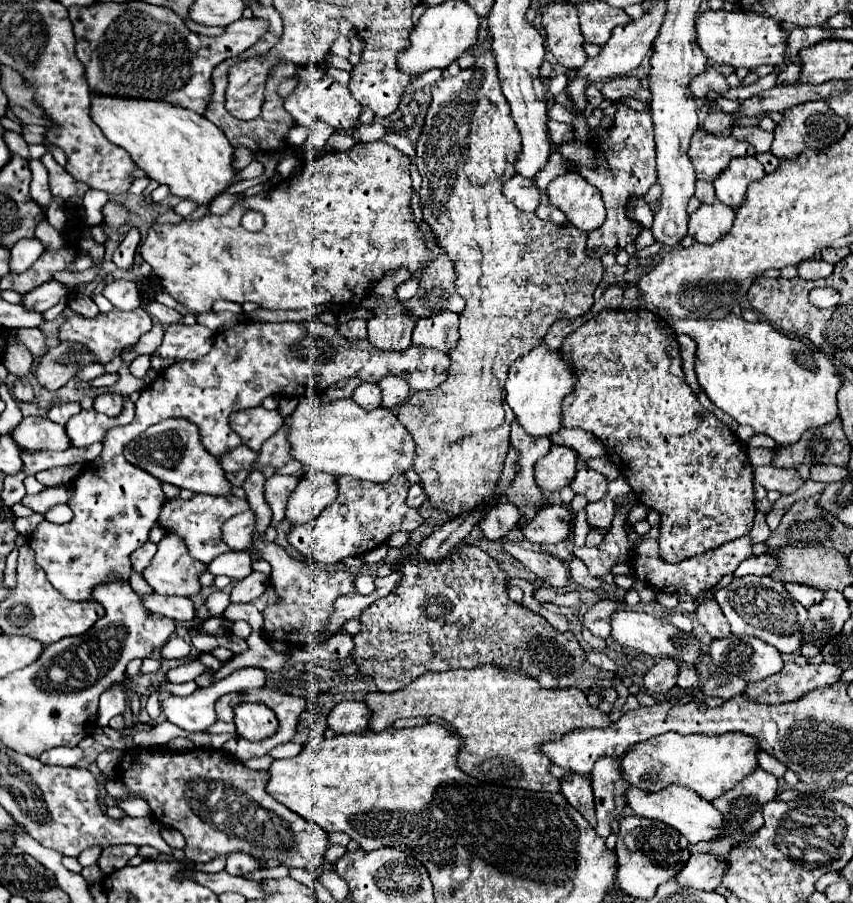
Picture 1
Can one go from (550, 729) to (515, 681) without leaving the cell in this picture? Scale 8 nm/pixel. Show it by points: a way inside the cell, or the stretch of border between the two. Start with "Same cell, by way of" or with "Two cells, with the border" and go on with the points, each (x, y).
Same cell, by way of (530, 709)

